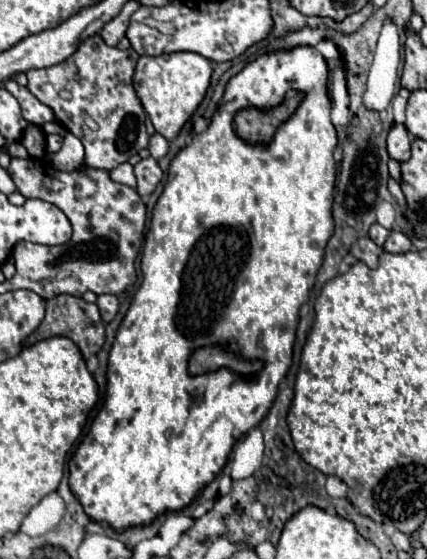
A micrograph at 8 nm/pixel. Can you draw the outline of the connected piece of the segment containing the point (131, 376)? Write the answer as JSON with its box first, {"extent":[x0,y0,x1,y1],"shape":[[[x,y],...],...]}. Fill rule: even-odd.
{"extent":[69,45,337,531],"shape":[[[307,45],[293,47],[293,49],[281,49],[281,51],[271,51],[265,53],[263,57],[247,63],[237,75],[233,75],[225,87],[223,99],[219,101],[219,107],[215,109],[209,129],[203,133],[197,133],[193,141],[183,147],[171,161],[169,165],[169,177],[163,187],[163,193],[153,209],[151,215],[151,227],[145,235],[145,245],[143,245],[143,257],[141,257],[141,273],[143,273],[143,283],[137,291],[137,295],[131,301],[131,307],[127,315],[121,321],[121,327],[115,335],[113,349],[109,353],[109,367],[107,367],[107,391],[105,391],[105,403],[101,411],[97,413],[91,431],[87,437],[79,443],[75,455],[69,461],[69,485],[75,493],[75,497],[81,501],[83,509],[93,521],[107,521],[113,529],[123,531],[129,525],[149,525],[159,513],[165,511],[179,511],[187,507],[199,491],[215,479],[215,475],[221,473],[221,469],[227,463],[227,457],[235,445],[237,439],[247,435],[249,429],[257,427],[261,419],[267,415],[271,409],[279,381],[287,373],[291,365],[291,353],[293,353],[293,341],[295,341],[295,331],[299,323],[299,307],[309,299],[309,291],[313,289],[315,283],[315,273],[321,267],[323,253],[327,239],[333,235],[333,187],[335,187],[335,159],[333,151],[337,145],[337,133],[335,127],[329,119],[331,113],[331,101],[327,95],[327,79],[329,79],[329,67],[325,57]],[[289,87],[295,87],[297,91],[305,93],[305,99],[299,103],[295,109],[295,115],[287,119],[287,123],[281,123],[279,131],[275,131],[275,139],[267,143],[267,147],[247,147],[239,135],[235,135],[233,129],[233,117],[239,109],[243,107],[259,107],[259,109],[271,109],[279,105],[285,97],[285,91]],[[255,209],[255,223],[253,223],[253,235],[251,235],[251,215]],[[211,343],[225,343],[233,345],[233,351],[247,359],[259,359],[263,361],[263,369],[255,377],[241,377],[235,375],[233,371],[215,371],[215,375],[191,375],[187,371],[189,355],[193,349],[211,345]]]}

